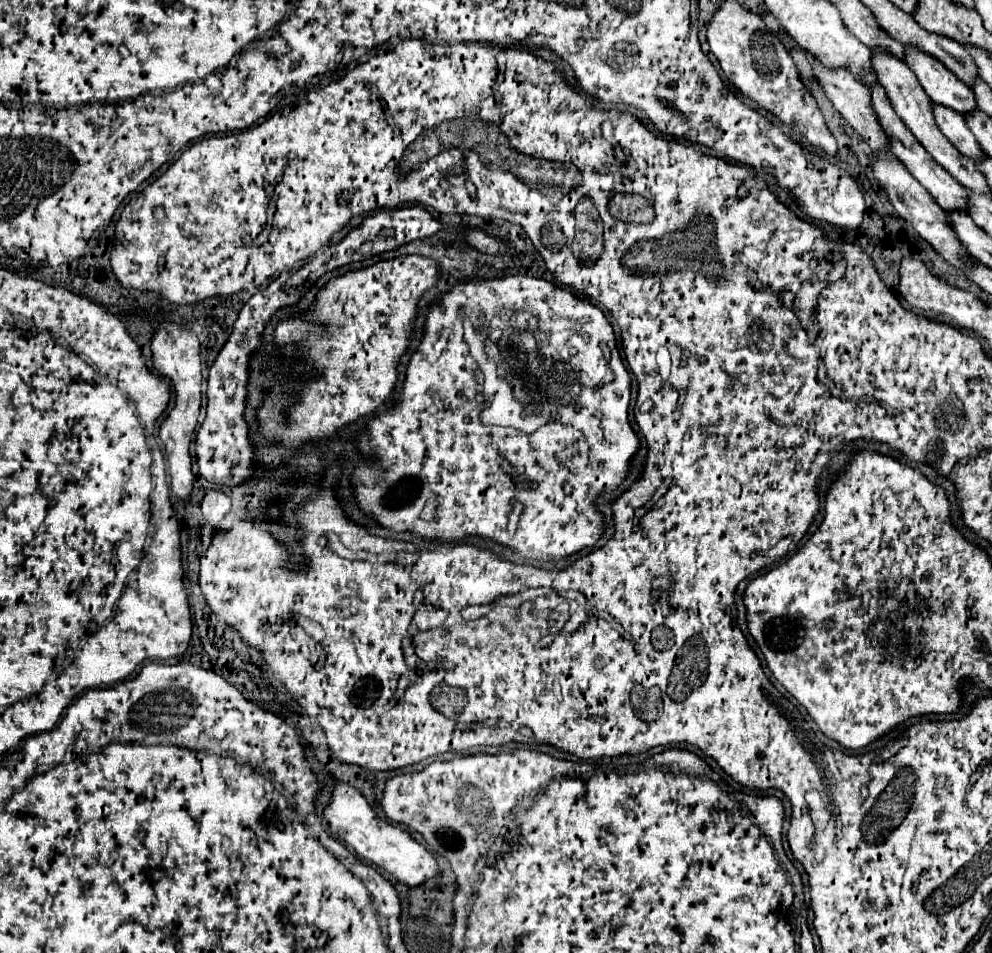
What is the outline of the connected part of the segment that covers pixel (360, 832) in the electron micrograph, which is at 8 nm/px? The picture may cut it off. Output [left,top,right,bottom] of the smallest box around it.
[324,782,440,886]

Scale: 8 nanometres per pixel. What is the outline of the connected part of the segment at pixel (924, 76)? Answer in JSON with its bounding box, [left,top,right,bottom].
[906,46,976,116]

